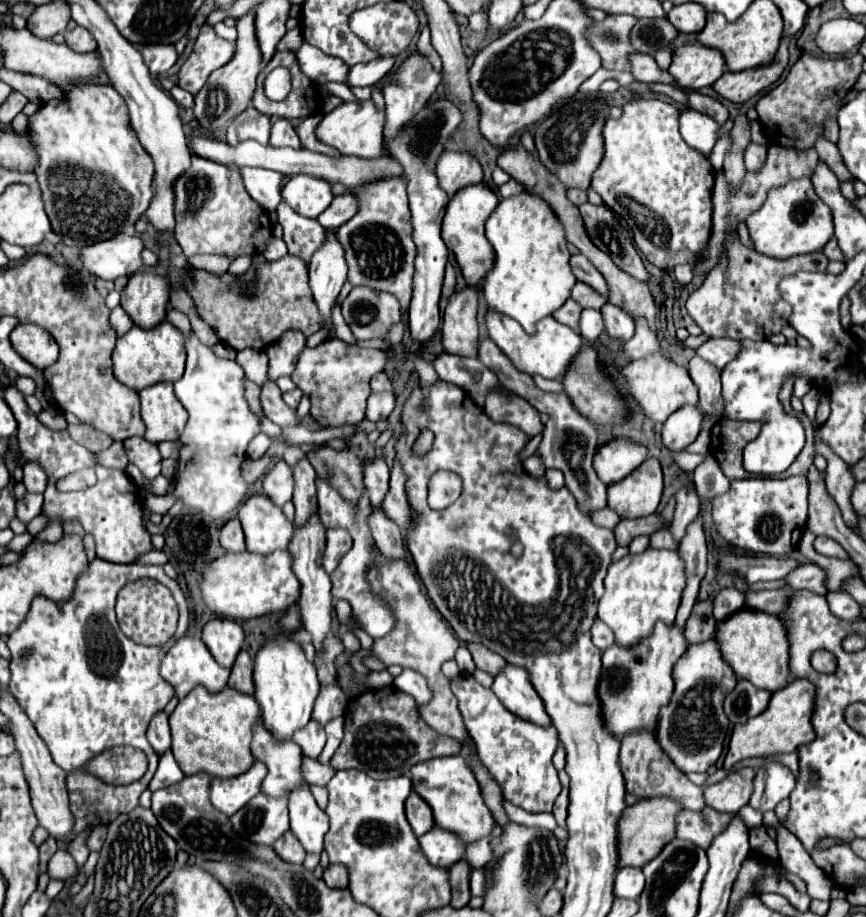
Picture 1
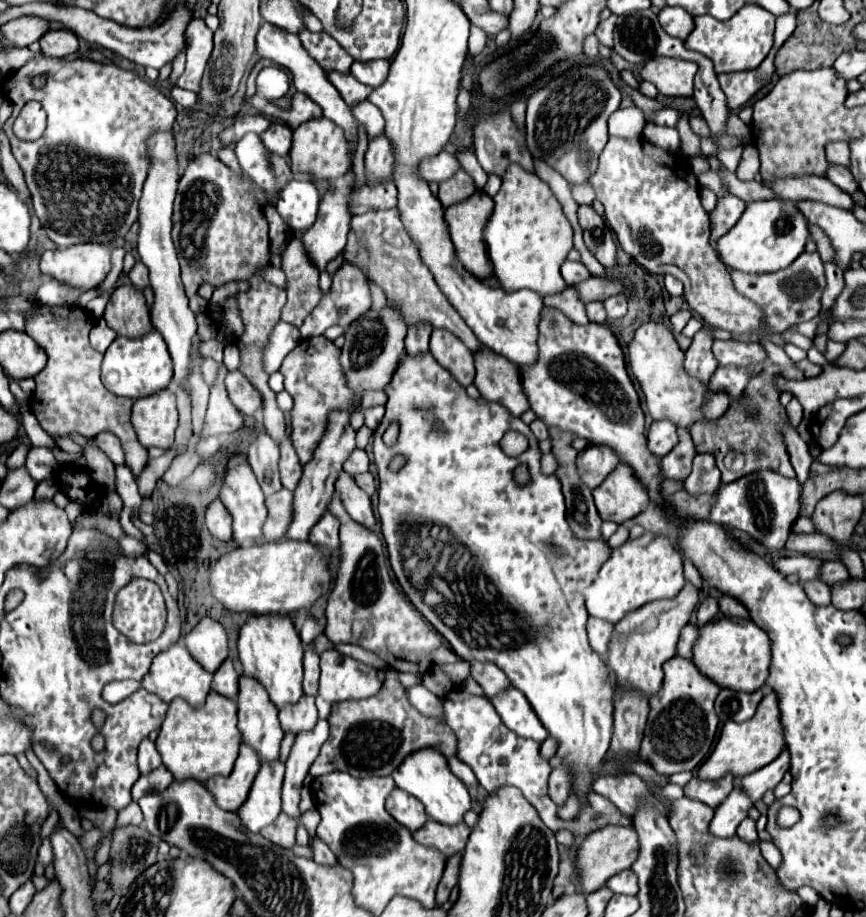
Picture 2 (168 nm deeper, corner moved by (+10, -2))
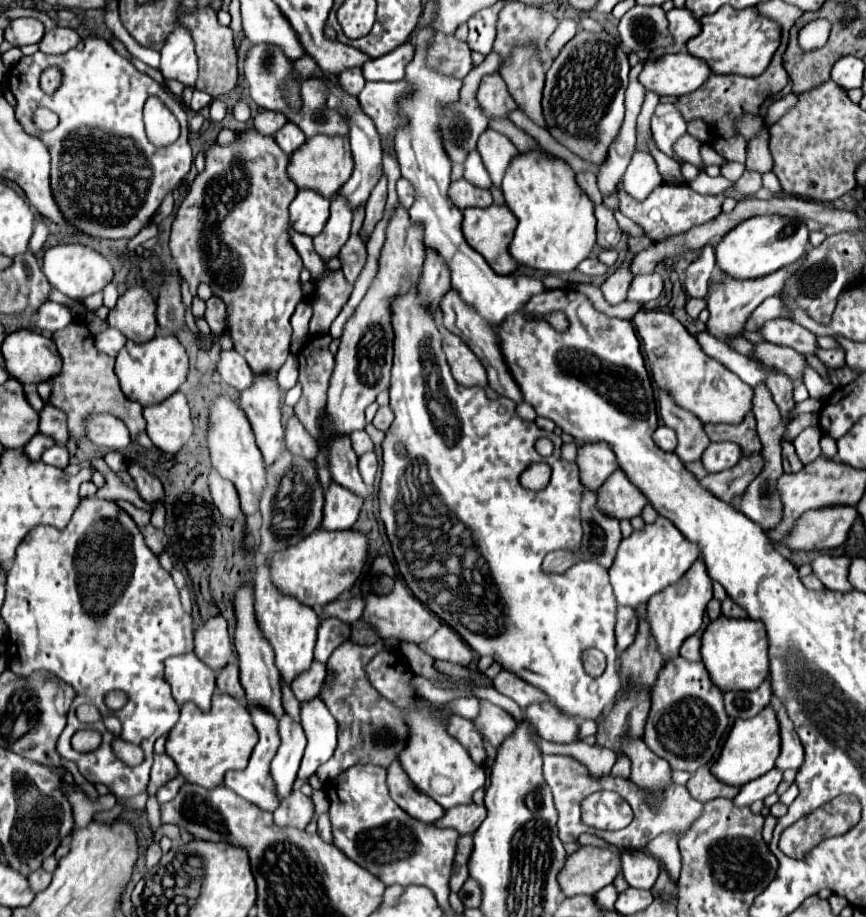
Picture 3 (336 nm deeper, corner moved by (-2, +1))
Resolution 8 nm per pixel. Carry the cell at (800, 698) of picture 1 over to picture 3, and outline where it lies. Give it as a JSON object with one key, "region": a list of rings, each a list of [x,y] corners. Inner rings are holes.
{"region":[[[766,706],[760,714],[756,714],[756,718],[734,722],[718,760],[710,766],[710,772],[724,784],[744,786],[746,782],[772,770],[778,754],[780,754],[780,730],[776,722],[776,712],[772,706]]]}

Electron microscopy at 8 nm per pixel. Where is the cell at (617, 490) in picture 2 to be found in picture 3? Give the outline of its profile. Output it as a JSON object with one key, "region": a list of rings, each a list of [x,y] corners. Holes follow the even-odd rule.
{"region":[[[622,470],[610,474],[610,478],[596,490],[598,494],[598,508],[612,518],[624,520],[634,518],[642,512],[644,504],[648,502],[644,494],[624,476]]]}

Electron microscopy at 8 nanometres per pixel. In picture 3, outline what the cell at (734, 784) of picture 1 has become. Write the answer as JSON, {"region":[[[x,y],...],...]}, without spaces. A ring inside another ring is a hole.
{"region":[[[700,766],[700,770],[696,770],[690,780],[686,782],[686,788],[690,792],[692,798],[700,800],[700,802],[708,802],[714,798],[734,798],[738,794],[740,788],[736,786],[728,786],[724,782],[720,782],[718,778],[714,778],[708,770],[708,766]]]}

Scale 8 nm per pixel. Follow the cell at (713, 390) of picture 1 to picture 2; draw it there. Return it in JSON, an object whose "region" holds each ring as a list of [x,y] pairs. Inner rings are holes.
{"region":[[[700,329],[694,339],[692,339],[692,345],[690,349],[686,351],[686,361],[684,361],[684,367],[686,367],[686,373],[702,383],[708,383],[712,373],[716,371],[718,367],[718,361],[712,357],[712,351],[710,351],[710,345],[712,345],[712,335],[708,329]]]}

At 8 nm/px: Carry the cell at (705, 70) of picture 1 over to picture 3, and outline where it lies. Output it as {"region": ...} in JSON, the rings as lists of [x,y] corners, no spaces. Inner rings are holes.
{"region":[[[680,52],[644,62],[638,80],[646,90],[656,92],[658,96],[684,96],[698,90],[708,76],[710,68],[704,60]]]}

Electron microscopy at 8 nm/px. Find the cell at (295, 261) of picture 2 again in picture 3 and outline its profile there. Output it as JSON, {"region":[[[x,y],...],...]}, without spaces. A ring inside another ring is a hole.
{"region":[[[336,194],[330,202],[330,218],[324,230],[314,238],[314,248],[326,262],[330,256],[338,256],[340,248],[350,236],[352,208],[342,194]]]}

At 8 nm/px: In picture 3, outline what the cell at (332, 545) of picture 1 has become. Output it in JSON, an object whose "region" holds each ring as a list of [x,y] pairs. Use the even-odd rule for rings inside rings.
{"region":[[[330,482],[326,490],[326,504],[324,504],[324,520],[322,528],[326,530],[350,530],[358,518],[362,508],[362,498],[352,490]]]}

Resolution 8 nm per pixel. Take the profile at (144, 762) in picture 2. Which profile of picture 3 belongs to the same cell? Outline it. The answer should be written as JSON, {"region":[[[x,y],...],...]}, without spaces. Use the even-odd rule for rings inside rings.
{"region":[[[166,754],[162,756],[154,756],[154,764],[152,764],[152,772],[150,772],[150,784],[148,784],[148,794],[156,794],[156,790],[160,790],[166,782],[170,782],[172,778],[178,776],[178,768],[172,762],[172,758],[168,758]]]}

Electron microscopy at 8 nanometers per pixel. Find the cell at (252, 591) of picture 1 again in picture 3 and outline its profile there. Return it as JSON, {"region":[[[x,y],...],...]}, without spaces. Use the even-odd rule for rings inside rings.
{"region":[[[324,528],[314,530],[310,536],[302,538],[300,544],[276,554],[270,562],[272,582],[286,594],[292,594],[300,602],[322,610],[326,604],[334,602],[342,592],[350,590],[368,556],[368,538],[358,530],[336,530],[328,532]]]}

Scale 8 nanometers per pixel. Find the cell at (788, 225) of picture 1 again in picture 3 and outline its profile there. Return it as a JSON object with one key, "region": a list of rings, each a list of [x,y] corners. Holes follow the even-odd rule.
{"region":[[[756,216],[732,228],[720,242],[714,246],[716,266],[730,278],[748,280],[772,274],[788,264],[794,264],[806,254],[808,248],[808,228],[804,222],[796,218],[780,218],[780,216]]]}

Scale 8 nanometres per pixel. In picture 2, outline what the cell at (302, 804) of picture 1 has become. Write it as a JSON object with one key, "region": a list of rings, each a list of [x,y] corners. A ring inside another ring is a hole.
{"region":[[[320,719],[312,733],[300,733],[292,747],[292,753],[286,761],[286,777],[282,787],[282,811],[292,817],[298,825],[302,825],[300,811],[300,789],[304,785],[304,777],[308,775],[310,765],[320,753],[320,747],[326,743],[330,735],[330,725],[326,719]]]}

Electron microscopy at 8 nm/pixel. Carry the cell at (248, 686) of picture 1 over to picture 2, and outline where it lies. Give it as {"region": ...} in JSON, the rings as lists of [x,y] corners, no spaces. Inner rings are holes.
{"region":[[[226,659],[220,669],[214,673],[214,681],[212,681],[212,689],[224,697],[230,697],[230,699],[236,699],[238,695],[238,679],[240,679],[240,673],[236,671],[232,659]]]}

